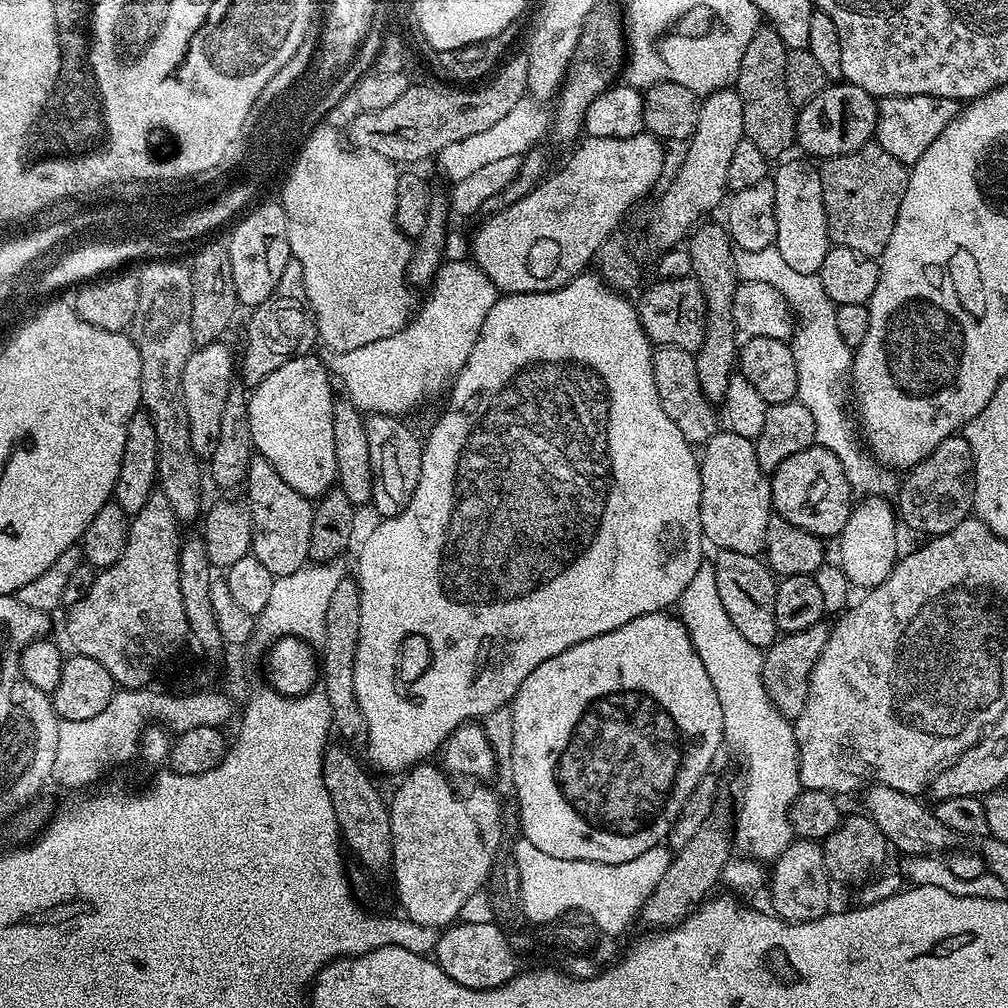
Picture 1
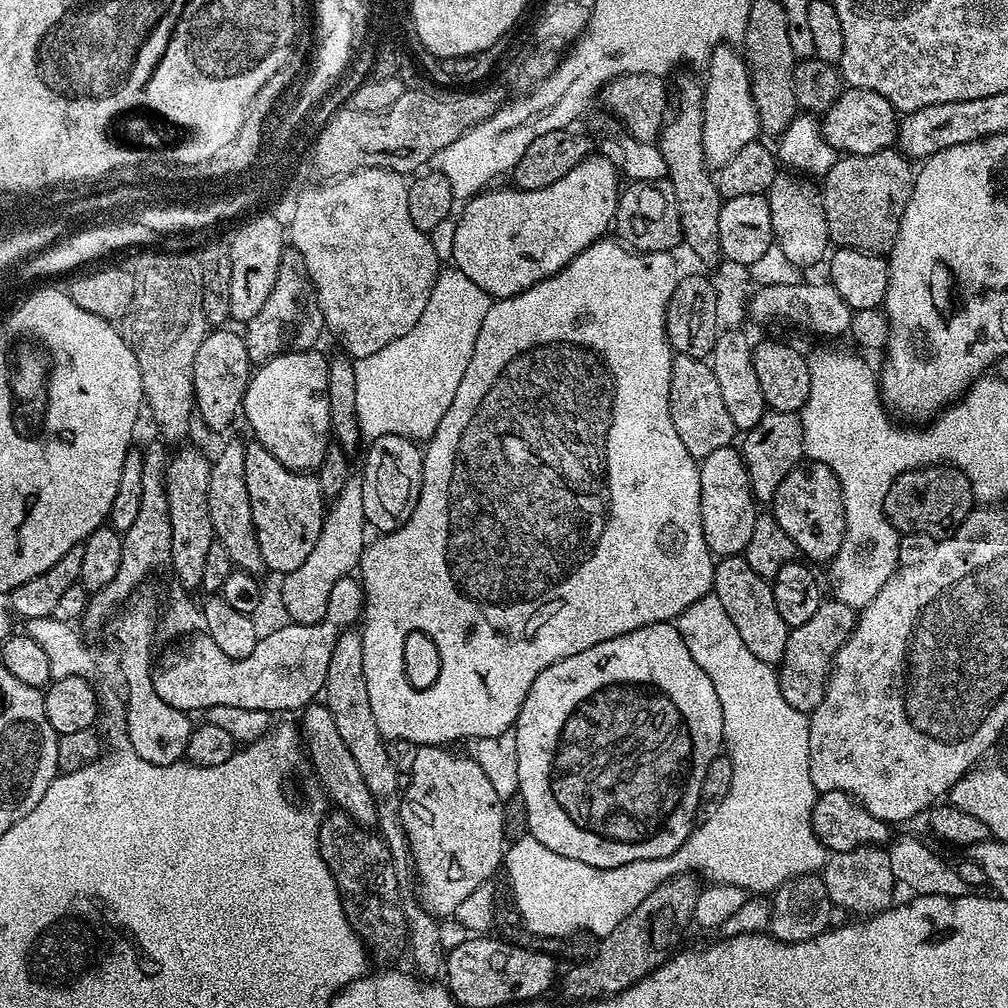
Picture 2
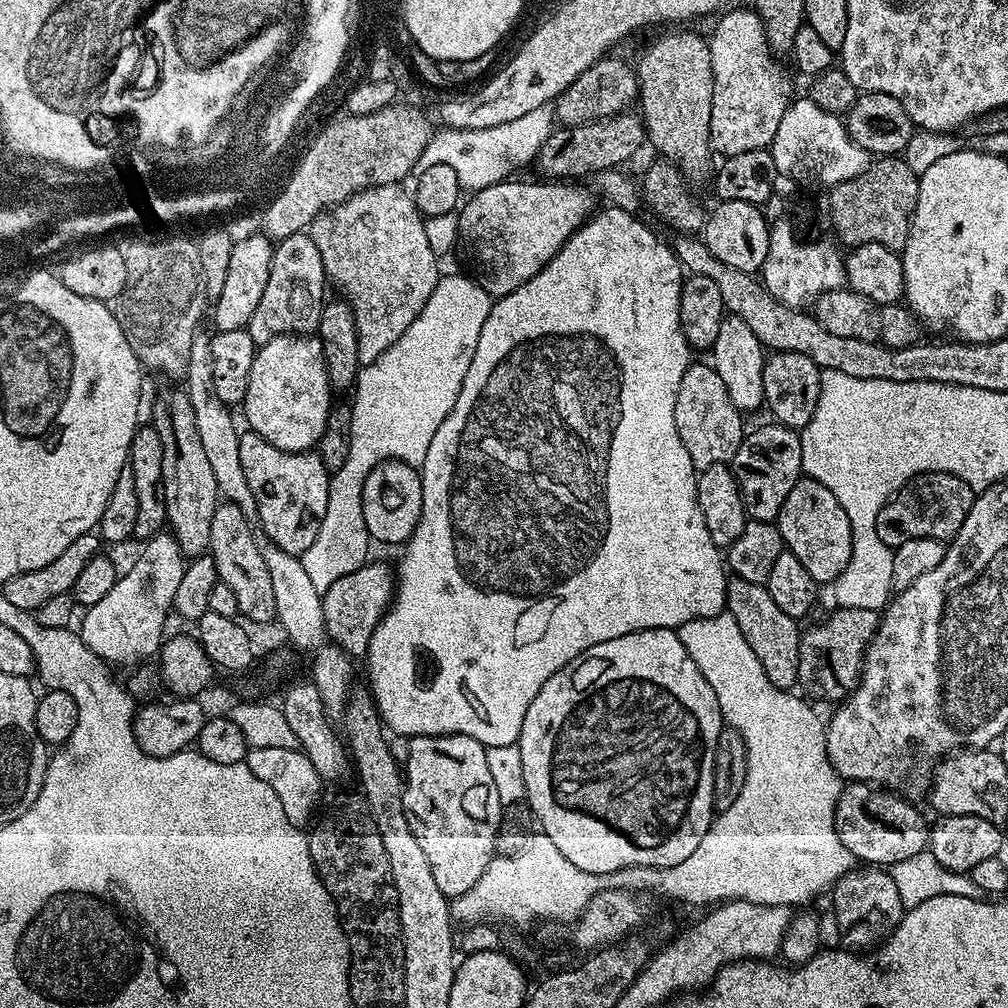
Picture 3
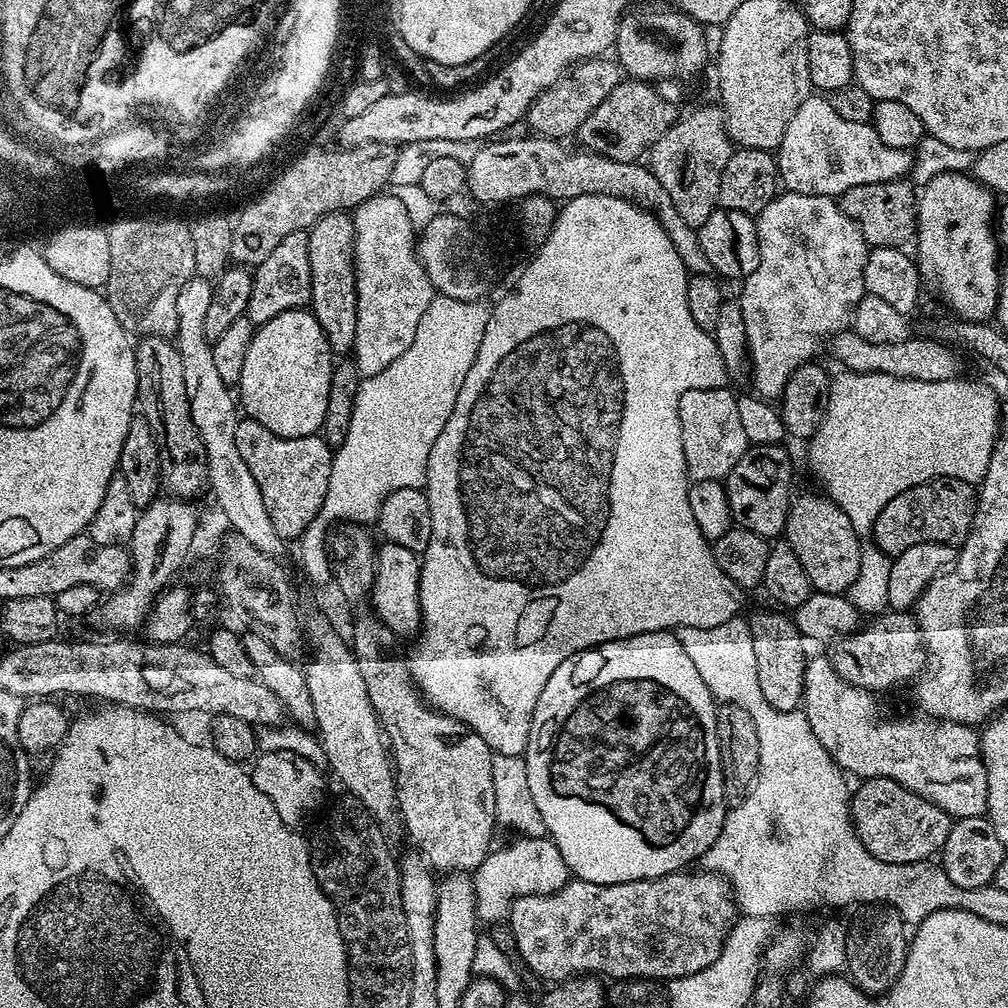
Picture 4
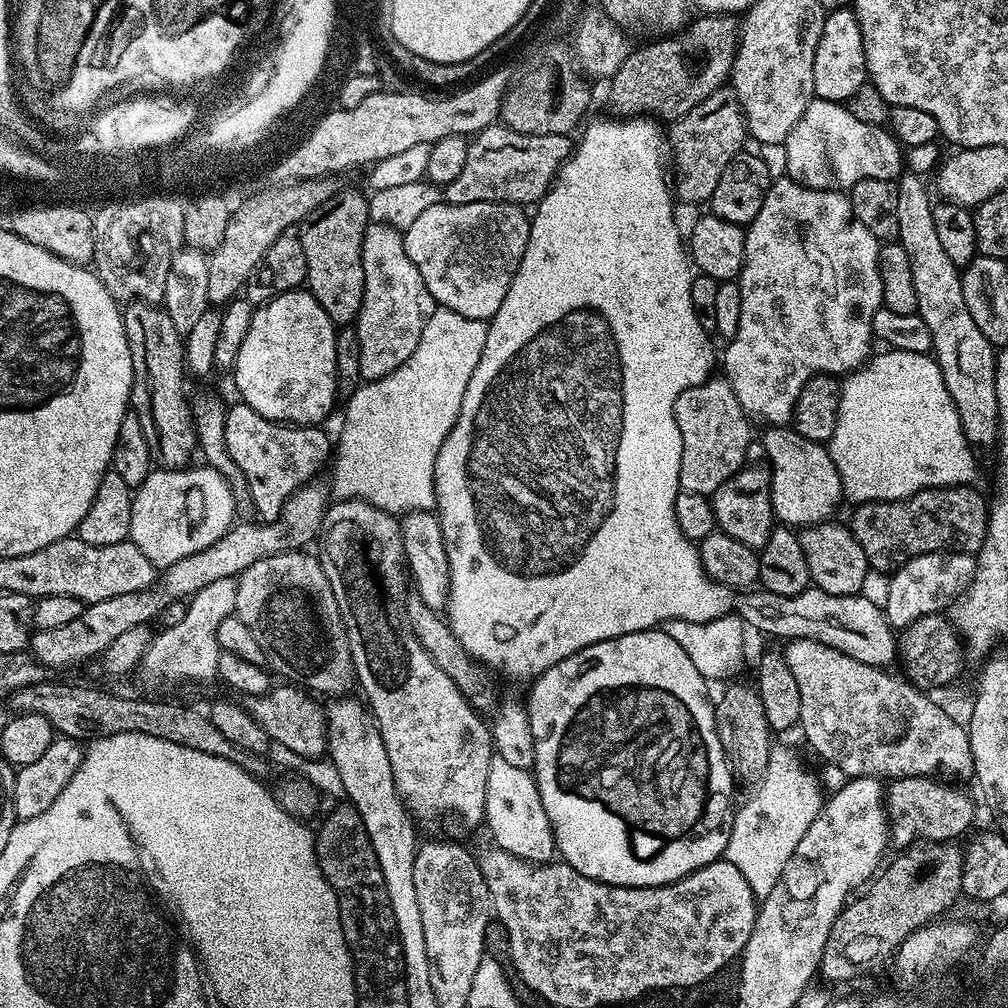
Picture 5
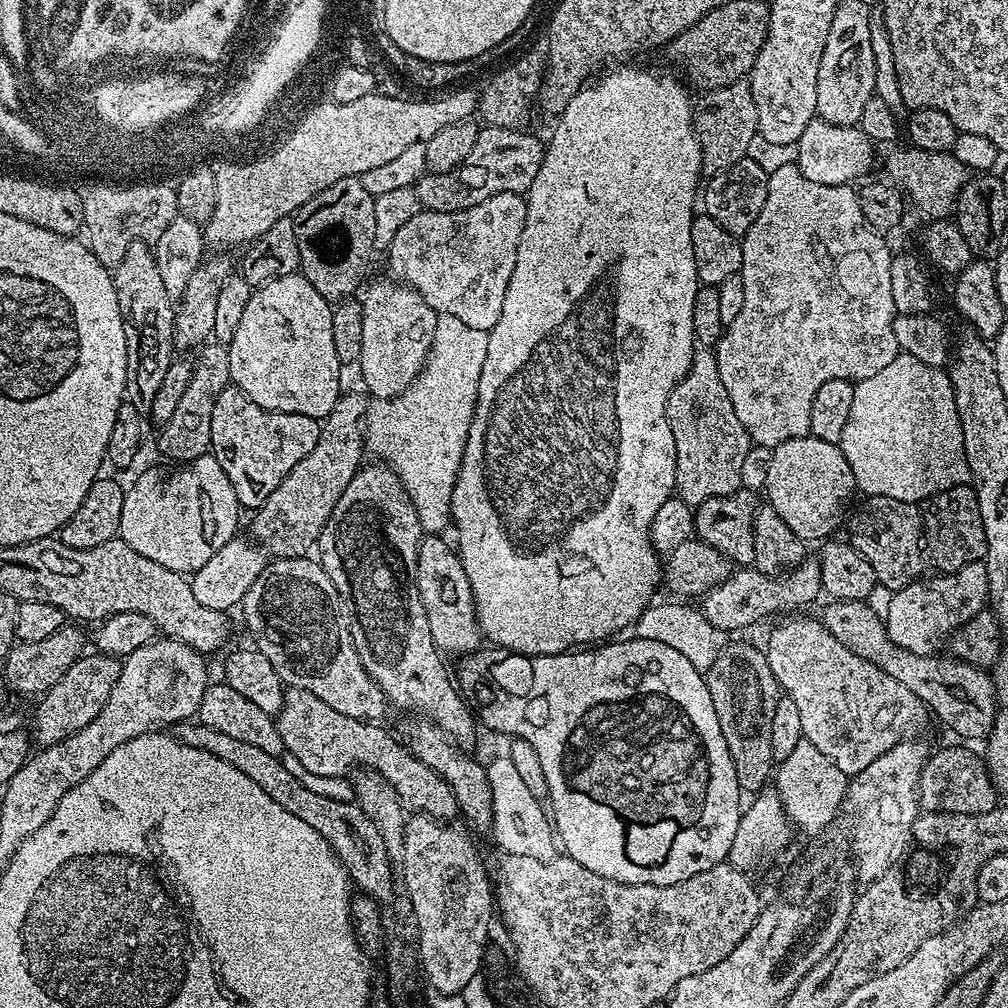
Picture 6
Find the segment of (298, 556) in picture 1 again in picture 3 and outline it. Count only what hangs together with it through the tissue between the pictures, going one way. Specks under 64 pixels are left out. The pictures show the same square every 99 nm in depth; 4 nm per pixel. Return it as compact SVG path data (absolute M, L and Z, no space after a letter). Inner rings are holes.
M244 430L240 432L238 458L242 462L242 474L246 474L246 486L250 486L250 494L254 494L259 531L268 536L278 550L286 550L286 554L300 557L310 550L314 538L318 538L318 526L322 526L322 518L326 515L330 479L320 455L312 450L278 450L278 446L270 446L270 442L257 432Z

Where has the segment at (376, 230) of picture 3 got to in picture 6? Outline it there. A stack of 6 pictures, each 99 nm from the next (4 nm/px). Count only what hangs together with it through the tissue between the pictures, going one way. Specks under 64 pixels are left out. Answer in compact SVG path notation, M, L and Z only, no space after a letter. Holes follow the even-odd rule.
M395 279L376 280L362 296L362 354L358 361L363 387L376 400L403 396L416 381L434 342L438 313L414 289Z

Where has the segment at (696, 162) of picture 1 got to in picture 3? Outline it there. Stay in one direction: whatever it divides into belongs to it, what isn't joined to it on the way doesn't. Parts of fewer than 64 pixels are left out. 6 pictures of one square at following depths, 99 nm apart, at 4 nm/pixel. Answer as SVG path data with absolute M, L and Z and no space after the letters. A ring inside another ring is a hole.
M748 6L727 12L719 17L721 20L708 40L714 73L708 138L713 153L721 152L724 158L746 150L768 148L793 95L792 84L783 66L776 61L779 59L768 44L758 13Z

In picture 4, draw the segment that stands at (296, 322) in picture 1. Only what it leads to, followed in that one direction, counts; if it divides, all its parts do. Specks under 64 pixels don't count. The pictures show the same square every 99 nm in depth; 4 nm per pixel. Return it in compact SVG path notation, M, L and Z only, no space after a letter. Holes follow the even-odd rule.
M307 231L286 234L252 272L252 289L246 313L251 324L257 326L270 322L278 314L295 308L307 309L312 303L310 298L310 250L308 249Z

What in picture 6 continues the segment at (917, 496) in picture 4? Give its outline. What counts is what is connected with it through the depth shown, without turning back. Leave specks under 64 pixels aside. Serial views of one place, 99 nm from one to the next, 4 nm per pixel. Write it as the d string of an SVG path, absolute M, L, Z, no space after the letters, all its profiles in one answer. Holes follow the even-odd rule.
M959 484L950 490L942 490L925 500L918 502L898 502L885 496L864 496L846 520L849 544L862 554L866 562L870 562L870 570L874 570L877 585L881 588L904 588L910 582L925 574L947 574L956 572L962 566L983 561L986 554L986 535L982 528L981 511L978 510L978 498L975 490L968 484Z

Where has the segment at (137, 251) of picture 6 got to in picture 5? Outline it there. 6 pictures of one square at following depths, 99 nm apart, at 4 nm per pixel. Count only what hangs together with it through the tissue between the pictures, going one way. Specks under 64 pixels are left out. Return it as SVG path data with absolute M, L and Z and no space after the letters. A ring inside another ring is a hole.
M132 302L123 309L124 329L130 346L130 362L132 363L132 398L131 411L136 413L138 422L142 422L142 434L146 434L146 442L152 451L153 461L161 468L186 468L188 460L198 448L194 412L190 400L184 397L184 342L182 334L170 322L170 314L163 307L143 302Z

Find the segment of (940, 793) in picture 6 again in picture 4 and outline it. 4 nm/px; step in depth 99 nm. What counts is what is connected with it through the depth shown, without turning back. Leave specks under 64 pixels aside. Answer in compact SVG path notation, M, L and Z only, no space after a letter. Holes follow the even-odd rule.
M879 776L869 780L861 779L857 784L860 785L857 788L855 785L850 796L851 820L862 846L874 858L881 859L882 862L904 864L927 860L939 853L940 847L946 842L946 834L950 834L952 829L953 817L948 816L946 810L942 810L938 806L934 806L934 802L906 790L890 778Z

